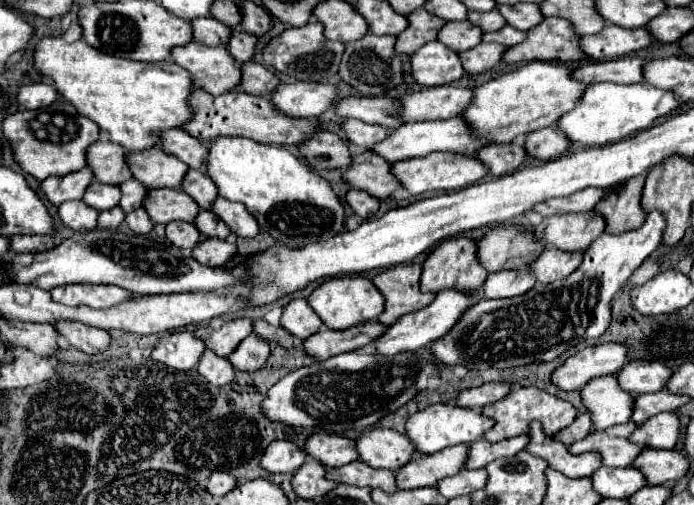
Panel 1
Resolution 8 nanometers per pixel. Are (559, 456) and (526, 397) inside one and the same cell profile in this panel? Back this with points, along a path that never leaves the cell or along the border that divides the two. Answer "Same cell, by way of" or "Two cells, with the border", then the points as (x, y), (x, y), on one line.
Two cells, with the border (527, 433), (530, 423), (534, 421), (539, 421), (541, 423), (542, 429), (544, 430), (544, 433), (546, 435), (552, 436)

